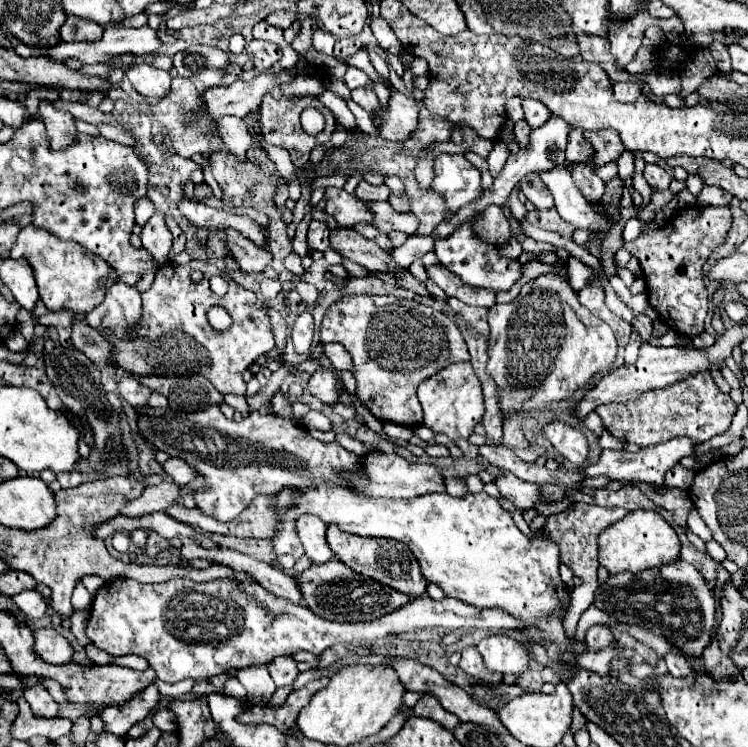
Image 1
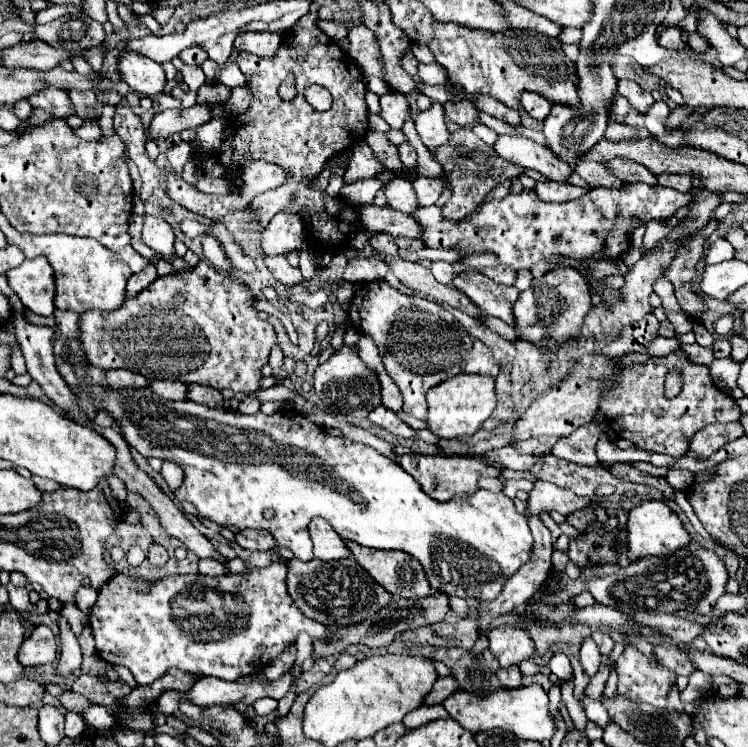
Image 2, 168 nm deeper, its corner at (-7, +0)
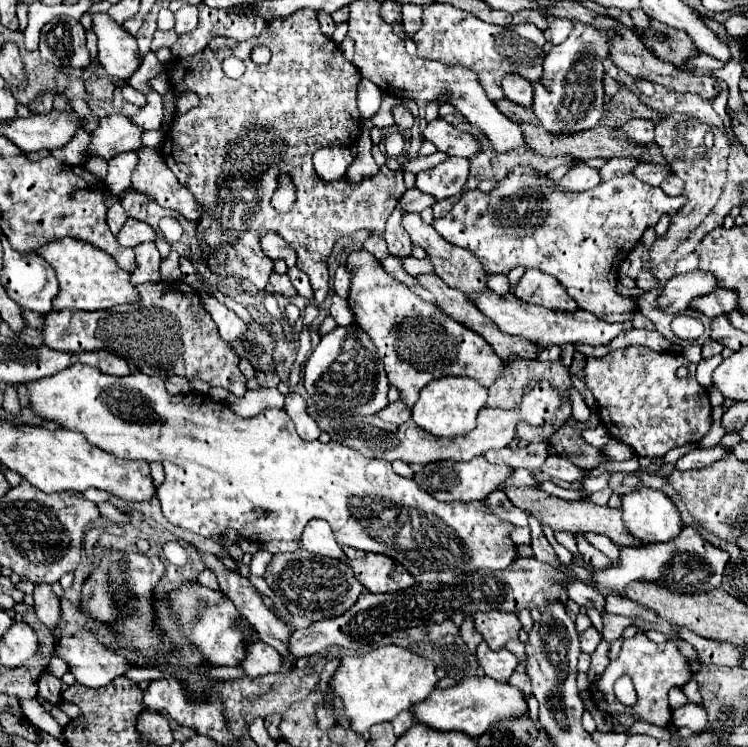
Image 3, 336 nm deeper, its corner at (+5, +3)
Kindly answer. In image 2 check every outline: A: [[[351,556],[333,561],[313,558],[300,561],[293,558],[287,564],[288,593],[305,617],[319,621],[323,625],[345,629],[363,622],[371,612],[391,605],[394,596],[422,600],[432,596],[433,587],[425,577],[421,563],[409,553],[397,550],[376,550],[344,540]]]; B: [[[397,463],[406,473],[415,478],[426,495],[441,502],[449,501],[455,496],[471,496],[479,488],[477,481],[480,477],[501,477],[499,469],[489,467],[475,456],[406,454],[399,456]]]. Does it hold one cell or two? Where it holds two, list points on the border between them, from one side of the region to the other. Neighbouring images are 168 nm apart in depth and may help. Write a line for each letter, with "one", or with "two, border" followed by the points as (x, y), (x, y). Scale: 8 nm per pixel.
A: two, border (352, 555), (372, 576), (393, 596)
B: one

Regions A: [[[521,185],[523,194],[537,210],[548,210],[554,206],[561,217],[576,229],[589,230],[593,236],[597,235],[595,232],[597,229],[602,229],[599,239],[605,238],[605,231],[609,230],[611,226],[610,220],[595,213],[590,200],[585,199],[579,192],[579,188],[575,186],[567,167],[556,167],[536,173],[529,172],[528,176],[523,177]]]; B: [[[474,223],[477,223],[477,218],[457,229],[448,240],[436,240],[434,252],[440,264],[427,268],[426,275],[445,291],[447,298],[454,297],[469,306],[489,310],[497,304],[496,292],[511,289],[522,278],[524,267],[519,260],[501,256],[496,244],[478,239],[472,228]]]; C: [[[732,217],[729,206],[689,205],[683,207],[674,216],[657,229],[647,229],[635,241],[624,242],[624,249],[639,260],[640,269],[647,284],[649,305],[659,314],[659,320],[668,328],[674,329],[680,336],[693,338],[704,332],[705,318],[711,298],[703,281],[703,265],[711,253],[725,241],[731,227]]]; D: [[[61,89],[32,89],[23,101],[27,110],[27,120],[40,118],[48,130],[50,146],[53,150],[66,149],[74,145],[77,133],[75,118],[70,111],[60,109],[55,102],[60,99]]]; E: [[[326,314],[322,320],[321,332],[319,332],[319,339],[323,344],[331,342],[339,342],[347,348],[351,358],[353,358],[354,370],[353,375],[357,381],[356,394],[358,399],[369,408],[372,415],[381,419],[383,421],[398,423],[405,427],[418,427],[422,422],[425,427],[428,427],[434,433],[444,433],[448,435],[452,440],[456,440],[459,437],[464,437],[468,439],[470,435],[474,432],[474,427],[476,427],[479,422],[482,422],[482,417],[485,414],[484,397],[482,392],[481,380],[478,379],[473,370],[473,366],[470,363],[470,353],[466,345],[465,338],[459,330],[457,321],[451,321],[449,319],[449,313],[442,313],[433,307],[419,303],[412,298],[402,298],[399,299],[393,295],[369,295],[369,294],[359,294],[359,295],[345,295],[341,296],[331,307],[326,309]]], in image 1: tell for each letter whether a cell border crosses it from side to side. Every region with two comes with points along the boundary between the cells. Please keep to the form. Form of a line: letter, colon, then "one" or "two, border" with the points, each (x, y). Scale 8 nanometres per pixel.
A: two, border (538, 172), (537, 175), (540, 180), (552, 194), (553, 205)
B: two, border (439, 264), (454, 272), (468, 284), (491, 288), (496, 291)
C: one
D: two, border (54, 102), (43, 99), (38, 104), (37, 116)
E: two, border (469, 362), (453, 362), (428, 376), (417, 387), (416, 394), (423, 413), (422, 421)

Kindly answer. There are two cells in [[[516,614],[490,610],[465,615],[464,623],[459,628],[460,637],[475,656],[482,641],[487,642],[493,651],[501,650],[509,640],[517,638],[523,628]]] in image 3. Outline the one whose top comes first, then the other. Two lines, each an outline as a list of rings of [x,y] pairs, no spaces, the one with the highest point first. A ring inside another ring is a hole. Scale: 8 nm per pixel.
[[[490,610],[483,613],[472,613],[474,627],[487,642],[491,650],[501,650],[505,648],[509,640],[517,638],[520,625],[517,613],[505,613],[499,610]]]
[[[465,615],[464,623],[459,628],[460,637],[468,646],[470,653],[477,655],[478,645],[483,641],[483,637],[478,633],[474,627],[471,615]]]

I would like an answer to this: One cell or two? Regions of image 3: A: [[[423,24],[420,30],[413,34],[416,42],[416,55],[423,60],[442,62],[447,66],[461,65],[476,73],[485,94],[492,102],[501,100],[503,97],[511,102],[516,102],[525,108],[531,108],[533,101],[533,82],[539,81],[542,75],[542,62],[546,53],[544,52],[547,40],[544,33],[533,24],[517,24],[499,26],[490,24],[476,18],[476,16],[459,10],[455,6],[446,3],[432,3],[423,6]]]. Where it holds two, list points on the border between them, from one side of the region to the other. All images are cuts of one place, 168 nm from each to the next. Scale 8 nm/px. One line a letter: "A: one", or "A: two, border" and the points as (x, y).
A: two, border (532, 83), (525, 77), (509, 72), (500, 83), (505, 96)

